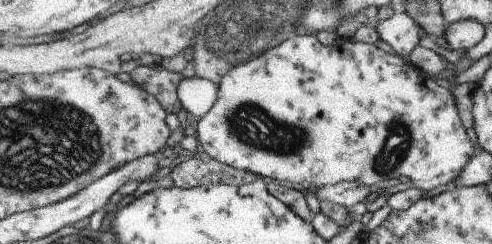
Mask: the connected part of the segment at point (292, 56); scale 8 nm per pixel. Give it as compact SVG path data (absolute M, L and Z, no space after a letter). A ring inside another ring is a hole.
M292 35L277 47L262 52L252 61L244 62L231 69L219 85L219 99L215 107L198 121L196 135L201 150L209 158L215 159L237 170L248 170L259 177L279 179L298 183L303 188L310 185L334 185L342 182L359 183L370 189L396 182L398 177L406 177L415 189L432 193L453 184L453 179L461 171L461 167L471 159L474 145L467 137L466 131L459 121L454 98L446 83L436 81L417 67L411 65L407 59L396 55L389 55L373 44L363 44L354 40L341 40L331 47L323 47L315 36Z

